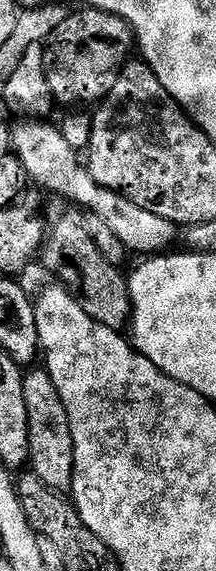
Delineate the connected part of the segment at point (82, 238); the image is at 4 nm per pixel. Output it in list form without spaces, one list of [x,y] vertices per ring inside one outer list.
[[[56,197],[53,200],[48,207],[48,215],[46,211],[50,226],[42,248],[45,269],[56,278],[53,280],[57,284],[71,288],[78,305],[82,305],[82,309],[86,309],[94,321],[106,325],[106,329],[123,332],[132,318],[132,302],[125,272],[110,265],[110,261],[102,257],[98,245],[94,245],[94,237],[90,237],[88,215],[66,199]]]

